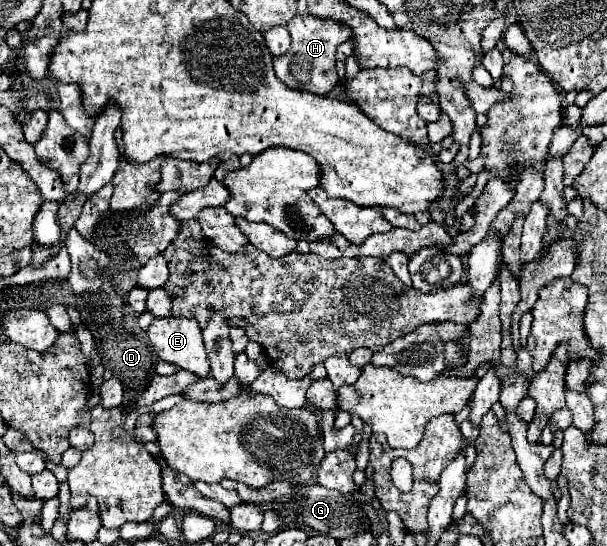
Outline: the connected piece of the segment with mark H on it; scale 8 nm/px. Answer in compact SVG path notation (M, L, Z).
M306 16L306 18L292 18L286 26L292 36L292 46L286 54L274 58L274 72L282 84L292 90L304 90L318 96L324 96L334 90L338 84L336 76L336 48L338 44L350 38L344 26L336 26L336 22L328 22L322 18Z

